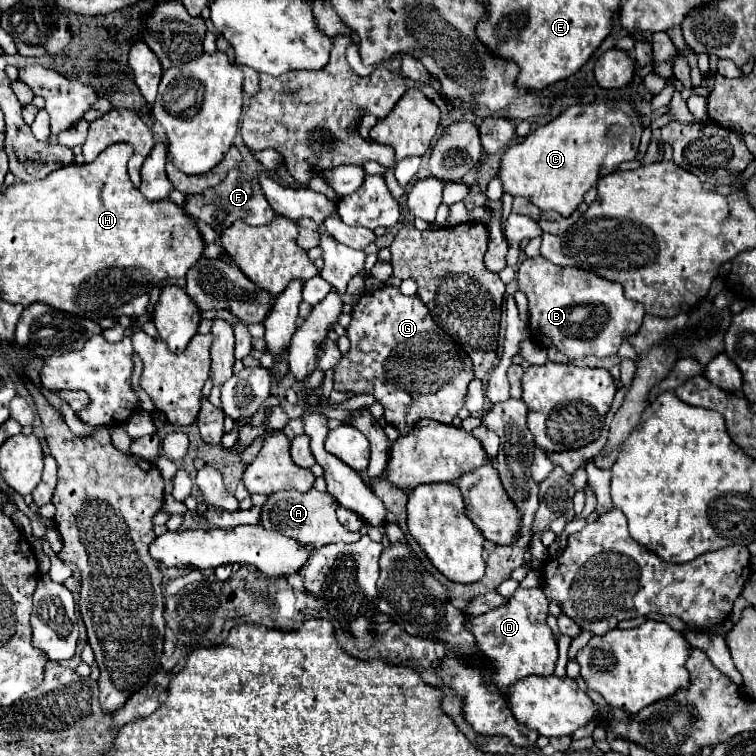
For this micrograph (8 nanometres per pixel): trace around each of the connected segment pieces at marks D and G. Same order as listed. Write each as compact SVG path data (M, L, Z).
M519 587L515 595L503 605L493 611L487 611L479 617L471 617L467 627L473 631L477 639L479 653L491 661L493 667L493 681L499 687L509 687L519 679L529 675L551 675L557 663L557 641L553 631L547 625L547 597L543 595L541 587L523 589Z
M383 285L371 293L363 293L351 315L353 321L347 327L351 351L343 355L335 367L335 391L373 395L385 409L385 421L393 425L401 435L407 435L407 431L411 431L419 419L451 423L463 407L469 383L475 379L473 363L469 355L465 355L465 351L435 325L425 303L417 295L403 295L399 287Z

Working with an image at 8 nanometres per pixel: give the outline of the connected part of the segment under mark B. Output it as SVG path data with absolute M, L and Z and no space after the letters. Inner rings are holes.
M545 257L525 259L517 269L519 289L527 293L529 299L529 331L531 337L543 347L557 347L571 361L577 361L587 355L595 357L613 357L617 355L623 335L633 335L641 329L641 321L645 315L645 307L641 303L629 301L623 295L623 285L615 281L607 281L593 271L583 271L579 267L559 267Z

